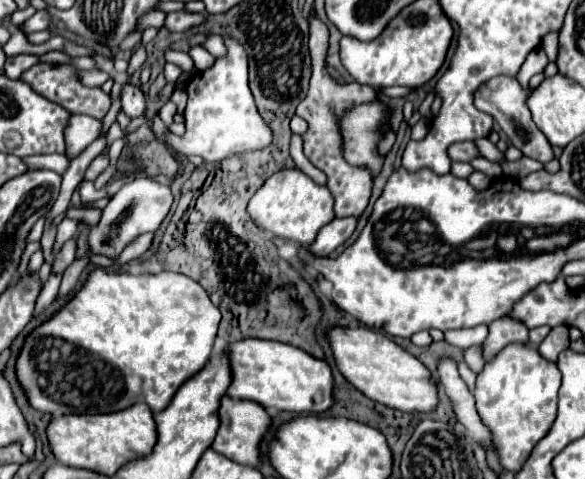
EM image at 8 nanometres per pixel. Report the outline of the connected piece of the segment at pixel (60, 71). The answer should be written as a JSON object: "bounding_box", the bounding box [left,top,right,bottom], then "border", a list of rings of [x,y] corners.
{"bounding_box":[20,64,110,120],"border":[[[34,64],[20,76],[26,84],[30,84],[38,94],[48,98],[50,102],[60,104],[70,114],[88,114],[92,118],[102,120],[110,108],[110,96],[104,94],[100,88],[86,88],[80,84],[76,70],[72,66],[52,66],[52,64]]]}

